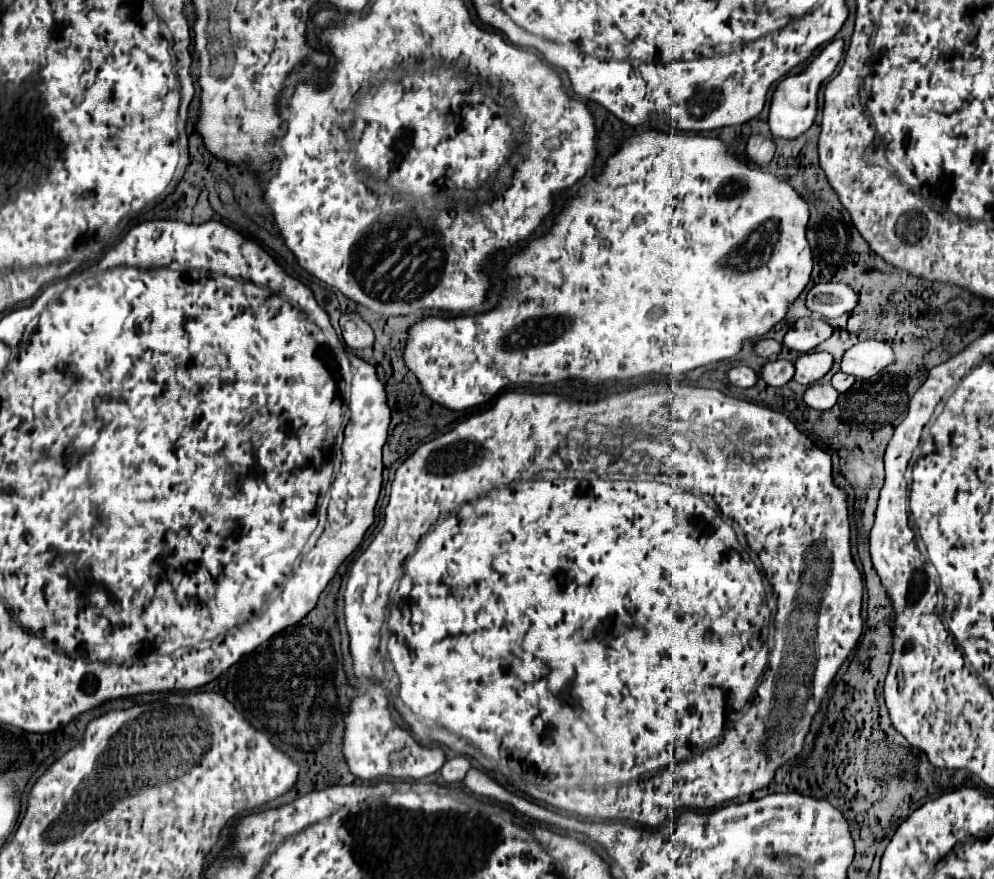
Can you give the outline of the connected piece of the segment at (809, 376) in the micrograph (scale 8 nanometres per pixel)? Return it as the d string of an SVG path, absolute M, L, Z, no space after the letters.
M810 352L810 354L802 354L794 366L796 366L796 374L794 380L798 384L804 386L812 386L814 382L818 382L822 376L826 376L830 372L834 364L832 354L828 352Z

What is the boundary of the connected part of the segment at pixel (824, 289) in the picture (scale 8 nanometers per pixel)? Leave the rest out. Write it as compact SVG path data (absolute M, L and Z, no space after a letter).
M840 282L832 284L816 284L808 296L806 306L822 318L838 318L846 312L852 312L858 304L858 294Z

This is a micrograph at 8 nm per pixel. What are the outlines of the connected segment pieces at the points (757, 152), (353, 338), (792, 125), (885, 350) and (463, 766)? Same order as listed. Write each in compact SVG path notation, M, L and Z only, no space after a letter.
M760 134L750 136L748 146L746 146L746 154L748 154L750 162L754 162L760 168L766 168L770 164L774 150L776 150L774 140L768 138L768 136L760 136Z
M356 312L342 314L342 318L340 318L340 330L342 330L342 338L344 338L344 342L346 342L348 348L360 350L360 348L368 348L368 346L374 344L372 328Z
M832 40L812 62L810 66L798 74L798 76L788 76L784 78L774 96L772 96L772 106L770 106L770 118L768 118L768 124L770 124L770 132L774 138L798 138L800 134L804 134L812 124L814 124L814 118L816 118L816 112L818 112L818 90L820 90L820 84L830 78L842 58L842 52L844 52L844 40Z
M866 340L866 342L852 346L844 354L840 370L844 374L852 374L856 378L868 380L890 364L894 364L892 346L886 342L878 342L878 340Z
M456 756L442 766L440 774L448 784L452 784L452 782L462 782L468 770L470 770L470 760L466 756Z

